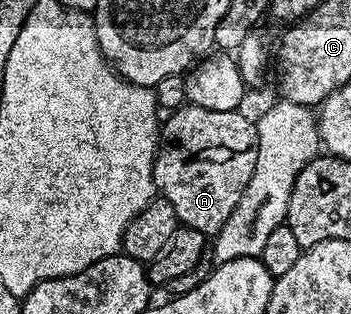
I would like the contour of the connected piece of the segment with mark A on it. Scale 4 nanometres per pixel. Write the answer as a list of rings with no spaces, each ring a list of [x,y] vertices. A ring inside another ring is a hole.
[[[184,104],[178,110],[168,113],[165,121],[161,126],[161,141],[159,151],[155,153],[155,189],[165,200],[169,200],[169,204],[173,204],[173,212],[177,212],[180,223],[189,228],[197,228],[197,232],[208,236],[215,236],[219,229],[225,224],[233,210],[237,206],[237,202],[241,199],[242,193],[249,184],[250,177],[257,168],[257,125],[254,121],[251,122],[239,110],[226,110],[225,112],[213,112],[209,108],[201,108]]]

